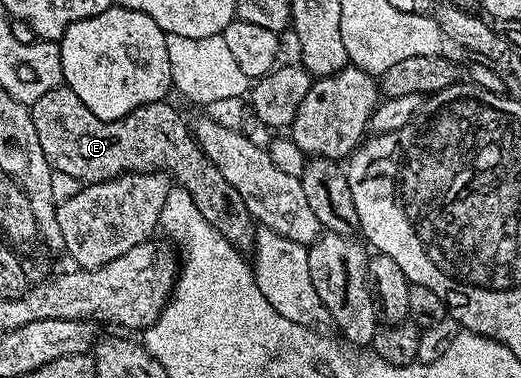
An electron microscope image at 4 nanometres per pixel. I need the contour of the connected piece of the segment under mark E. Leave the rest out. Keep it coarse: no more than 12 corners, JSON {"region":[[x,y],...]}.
{"region":[[72,89],[29,105],[83,185],[161,170],[239,250],[256,224],[166,100],[101,120]]}

